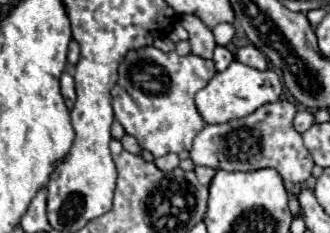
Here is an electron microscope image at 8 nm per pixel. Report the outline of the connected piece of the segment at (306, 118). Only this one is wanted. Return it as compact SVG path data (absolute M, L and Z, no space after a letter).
M302 110L302 112L298 112L298 114L296 114L296 118L294 118L292 126L294 126L294 130L296 130L298 134L304 134L304 132L312 126L312 120L314 120L314 116L312 116L310 112Z

